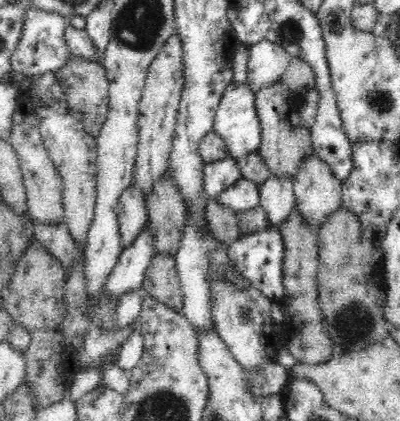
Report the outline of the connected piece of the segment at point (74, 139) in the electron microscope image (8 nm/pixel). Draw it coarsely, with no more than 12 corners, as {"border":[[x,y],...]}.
{"border":[[55,72],[29,77],[43,144],[62,175],[64,222],[85,247],[96,140]]}

